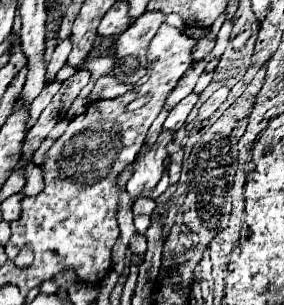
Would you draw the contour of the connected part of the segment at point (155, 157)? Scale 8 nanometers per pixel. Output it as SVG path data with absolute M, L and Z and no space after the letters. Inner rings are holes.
M160 131L160 137L158 137L158 141L156 141L156 145L148 151L148 153L142 153L142 157L136 161L136 165L134 165L134 175L130 177L130 181L128 181L128 185L126 185L126 189L128 189L128 193L130 193L130 197L142 197L144 193L150 193L156 185L158 185L158 181L162 179L162 173L164 173L164 159L166 159L166 155L168 155L168 145L174 141L174 135L168 135L168 131Z

